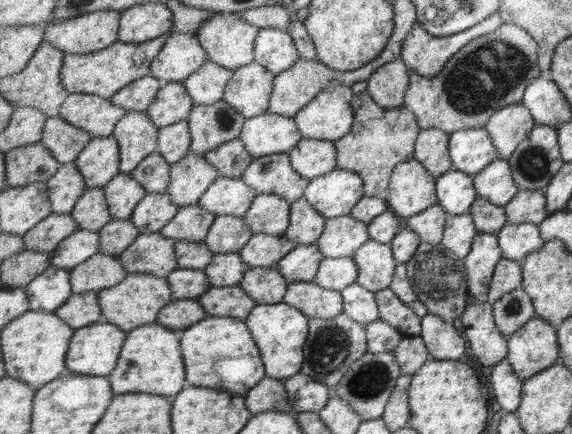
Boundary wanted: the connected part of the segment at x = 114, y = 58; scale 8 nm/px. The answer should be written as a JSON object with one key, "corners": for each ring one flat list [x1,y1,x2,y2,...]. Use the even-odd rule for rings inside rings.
{"corners":[[171,33,160,38,149,40,140,44,124,43,118,41,107,49,90,54,68,54,63,61,64,88,70,94,100,95,111,99,130,83,138,79,151,76,151,65,156,57,163,51]]}

